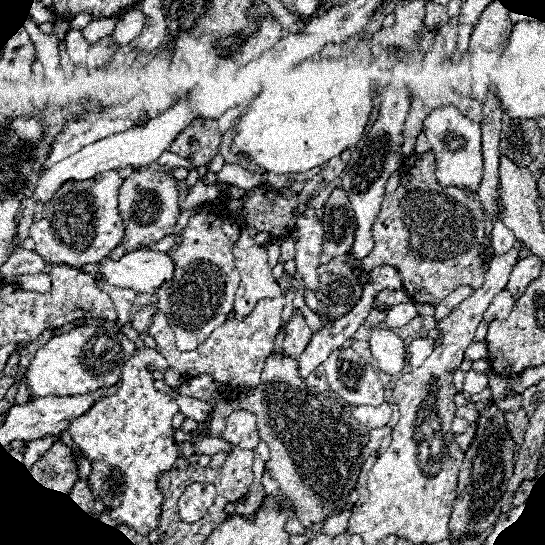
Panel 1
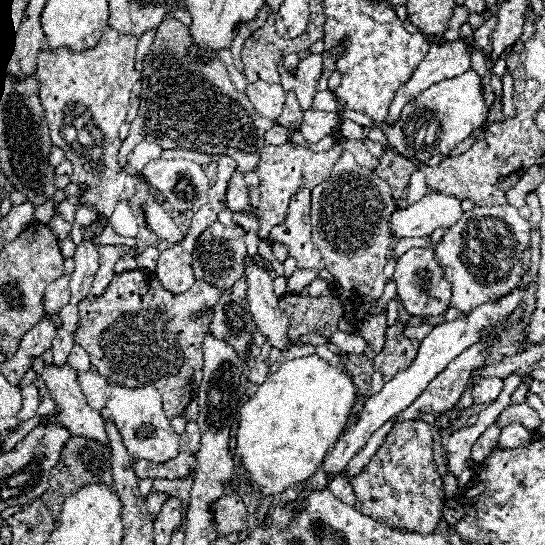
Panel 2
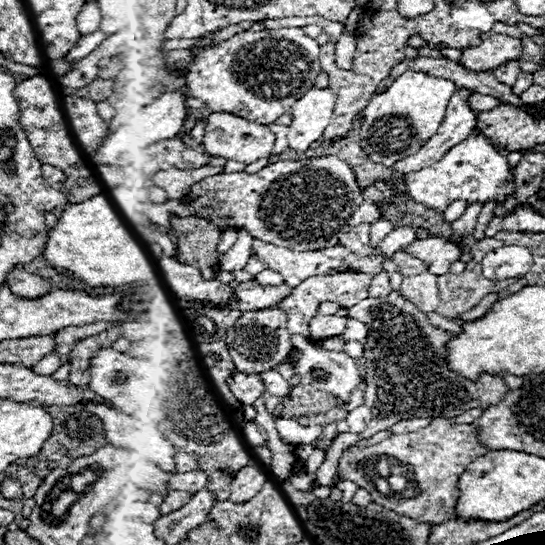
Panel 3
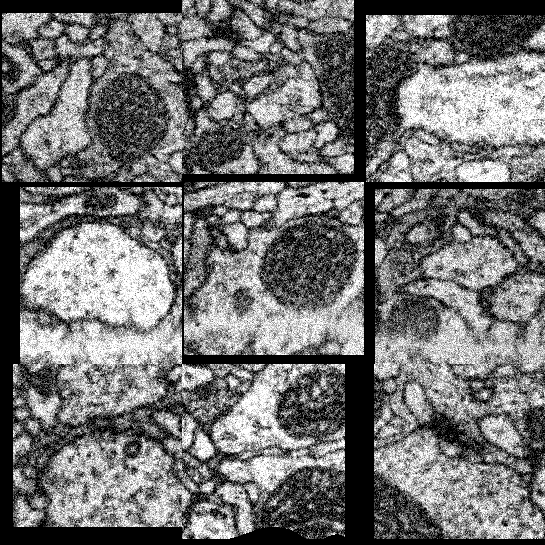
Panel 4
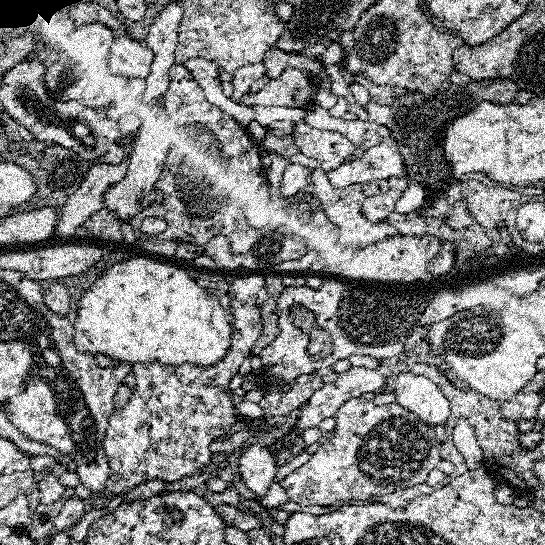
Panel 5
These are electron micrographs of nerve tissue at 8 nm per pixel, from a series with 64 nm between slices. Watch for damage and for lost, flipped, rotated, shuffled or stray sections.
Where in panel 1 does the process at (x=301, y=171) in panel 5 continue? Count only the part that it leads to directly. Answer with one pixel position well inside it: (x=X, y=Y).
(x=388, y=350)

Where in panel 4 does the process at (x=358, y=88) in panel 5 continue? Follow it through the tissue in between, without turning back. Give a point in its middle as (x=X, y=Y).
(x=289, y=35)

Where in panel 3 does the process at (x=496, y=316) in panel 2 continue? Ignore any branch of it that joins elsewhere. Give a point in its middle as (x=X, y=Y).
(x=161, y=121)

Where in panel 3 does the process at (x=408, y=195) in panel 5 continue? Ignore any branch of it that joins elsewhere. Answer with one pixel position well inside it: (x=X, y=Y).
(x=357, y=331)

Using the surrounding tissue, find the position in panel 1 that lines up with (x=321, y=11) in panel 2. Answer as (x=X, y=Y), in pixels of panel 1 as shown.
(x=165, y=495)

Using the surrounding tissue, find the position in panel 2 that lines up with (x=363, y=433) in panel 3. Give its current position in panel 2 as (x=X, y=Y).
(x=124, y=152)

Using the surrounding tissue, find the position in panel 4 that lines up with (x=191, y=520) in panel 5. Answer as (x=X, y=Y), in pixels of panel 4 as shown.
(x=142, y=453)

